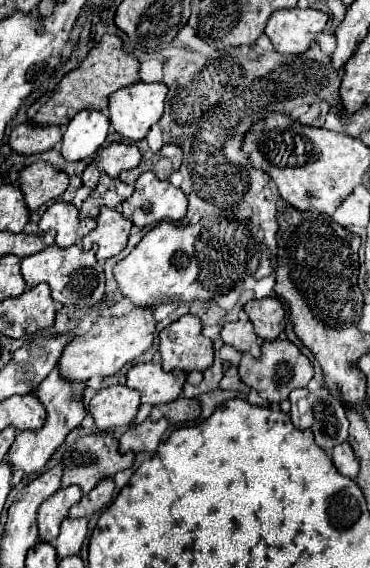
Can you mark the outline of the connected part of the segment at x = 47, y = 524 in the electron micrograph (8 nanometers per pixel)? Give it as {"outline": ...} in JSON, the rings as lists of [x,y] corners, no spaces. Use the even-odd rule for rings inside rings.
{"outline":[[[70,485],[50,495],[38,507],[38,541],[52,543],[60,533],[60,523],[68,515],[68,509],[82,497],[80,487]]]}

